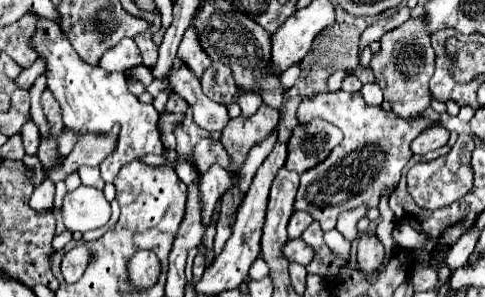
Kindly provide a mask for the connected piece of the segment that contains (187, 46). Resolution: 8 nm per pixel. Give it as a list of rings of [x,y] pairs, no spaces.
[[[191,21],[191,25],[189,25],[189,29],[185,31],[185,35],[183,35],[183,41],[181,41],[181,45],[179,45],[179,53],[177,53],[177,55],[185,61],[185,65],[187,65],[197,77],[201,77],[203,71],[211,65],[209,55],[207,55],[205,49],[201,47],[201,41],[199,41],[199,35],[197,35],[197,29],[195,29],[193,21]]]

